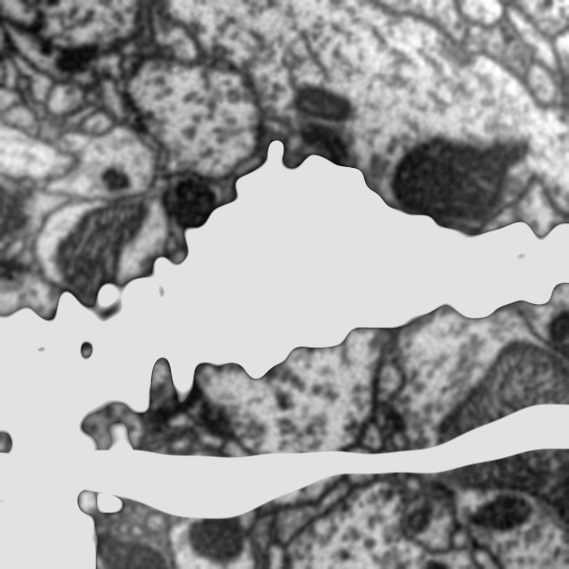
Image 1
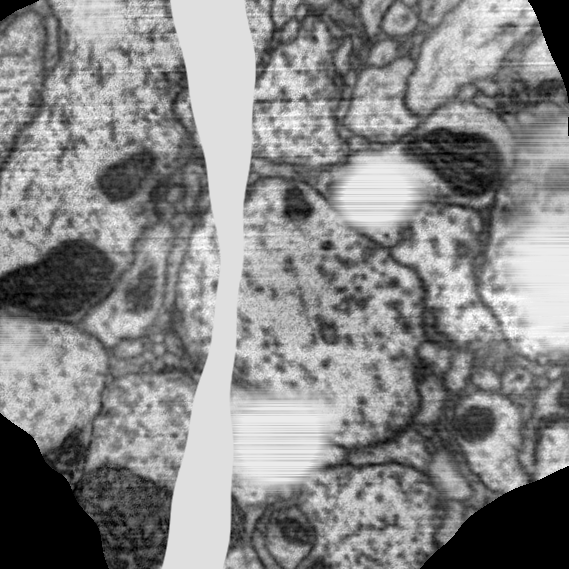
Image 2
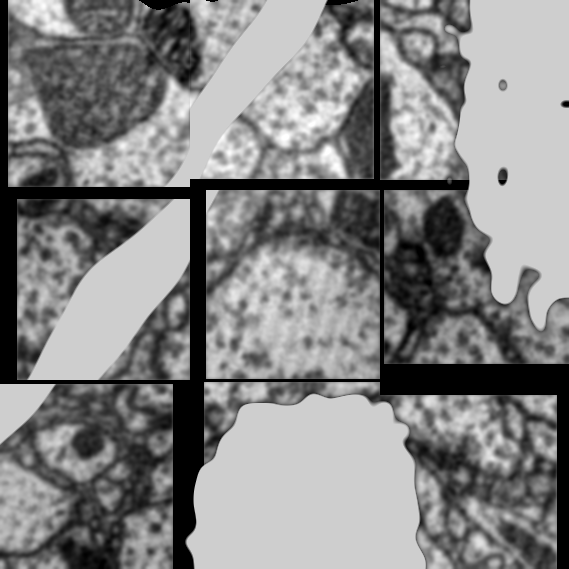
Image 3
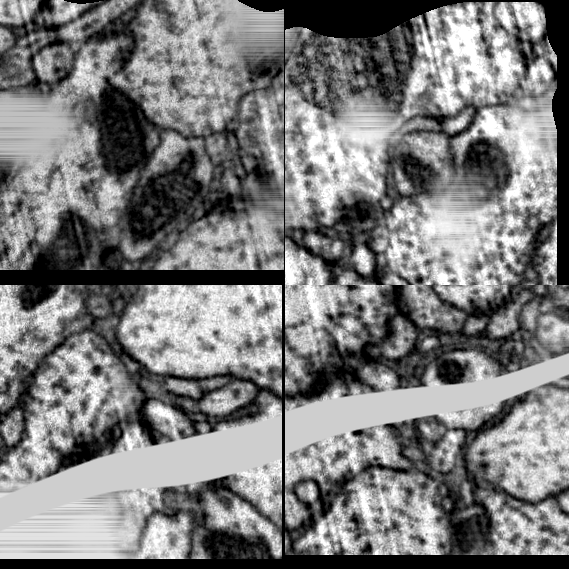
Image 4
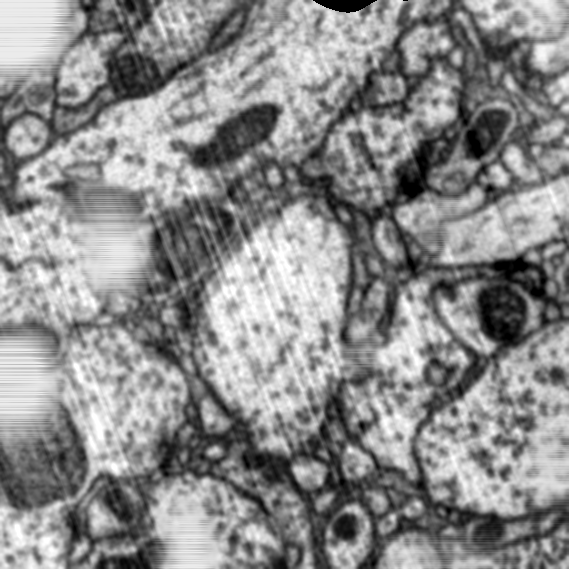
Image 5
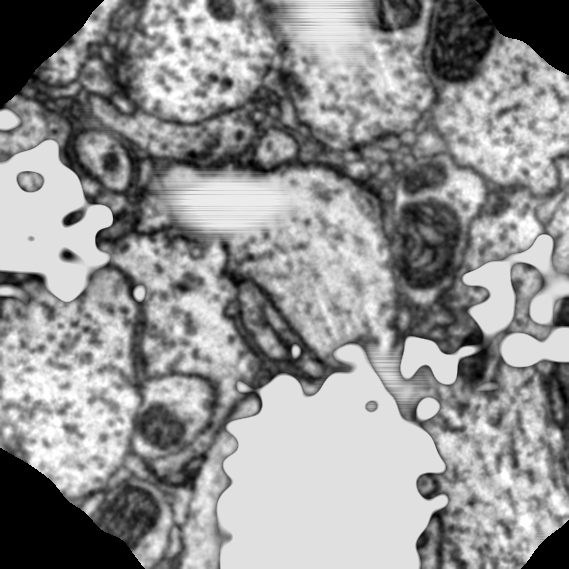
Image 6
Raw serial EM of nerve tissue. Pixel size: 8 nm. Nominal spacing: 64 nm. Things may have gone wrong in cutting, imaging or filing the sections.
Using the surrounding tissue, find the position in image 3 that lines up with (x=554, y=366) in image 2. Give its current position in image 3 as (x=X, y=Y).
(x=105, y=537)

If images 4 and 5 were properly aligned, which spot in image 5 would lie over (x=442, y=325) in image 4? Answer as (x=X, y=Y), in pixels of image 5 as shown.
(x=298, y=521)

